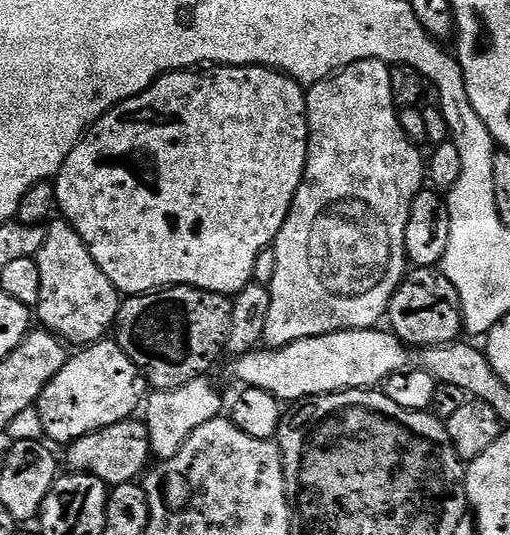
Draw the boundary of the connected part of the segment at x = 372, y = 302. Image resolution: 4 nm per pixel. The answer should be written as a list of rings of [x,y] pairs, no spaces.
[[[357,60],[351,66],[333,73],[329,79],[320,80],[306,91],[305,110],[309,113],[309,149],[305,173],[299,190],[293,196],[293,204],[289,207],[287,218],[279,230],[277,239],[271,245],[275,250],[275,278],[268,284],[271,310],[267,314],[267,330],[264,338],[264,343],[270,348],[282,348],[303,338],[315,338],[332,332],[378,327],[386,319],[395,290],[405,281],[407,269],[410,267],[409,257],[405,255],[407,218],[411,214],[411,202],[423,191],[423,185],[426,183],[427,160],[424,155],[421,157],[422,149],[409,140],[407,134],[403,134],[399,109],[393,103],[391,94],[389,69],[390,65],[384,64],[381,60]]]

